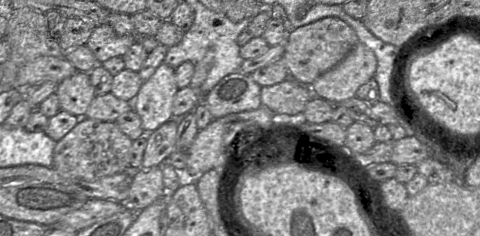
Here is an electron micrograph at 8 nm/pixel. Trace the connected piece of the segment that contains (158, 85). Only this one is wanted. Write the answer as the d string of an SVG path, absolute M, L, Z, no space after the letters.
M166 63L144 81L132 102L145 132L152 132L172 118L172 105L178 86L175 69Z

